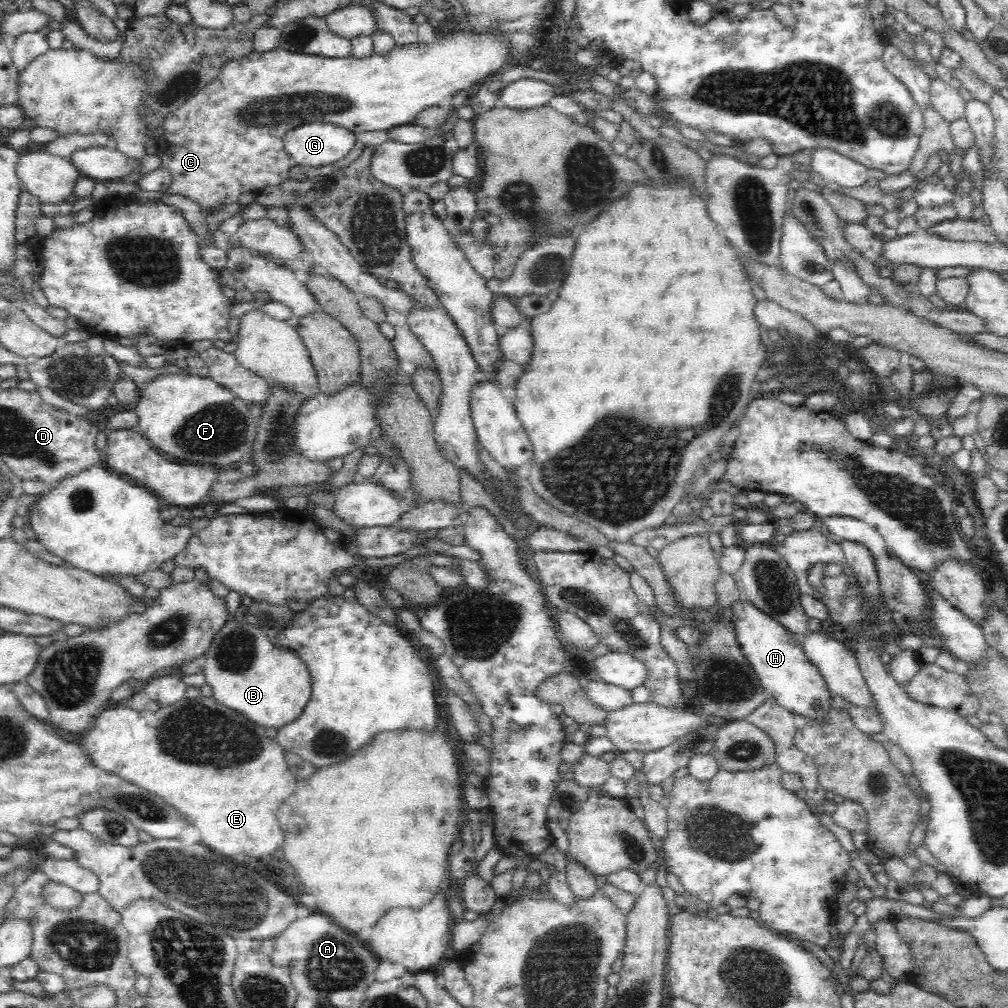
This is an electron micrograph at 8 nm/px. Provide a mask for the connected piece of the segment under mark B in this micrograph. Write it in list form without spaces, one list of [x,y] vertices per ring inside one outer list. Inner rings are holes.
[[[231,617],[200,661],[216,702],[238,710],[264,728],[282,728],[294,722],[310,700],[311,676],[304,661],[296,653],[275,645],[263,629],[245,620]]]

